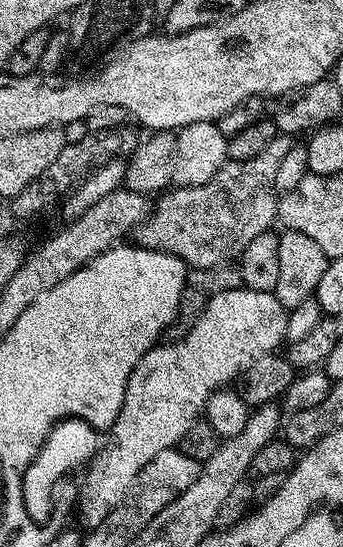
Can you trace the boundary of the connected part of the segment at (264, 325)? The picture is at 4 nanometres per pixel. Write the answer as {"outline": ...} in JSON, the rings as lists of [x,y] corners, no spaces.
{"outline":[[[245,286],[229,289],[225,293],[217,293],[208,298],[200,319],[183,341],[176,344],[160,342],[147,351],[145,357],[141,357],[127,382],[121,413],[115,424],[106,432],[105,442],[100,446],[95,458],[90,461],[86,468],[87,476],[79,487],[79,515],[83,518],[84,528],[90,529],[101,525],[101,521],[105,521],[105,517],[109,517],[109,513],[117,509],[125,493],[129,493],[133,481],[137,481],[141,469],[145,469],[145,465],[149,465],[149,461],[153,461],[157,453],[178,448],[185,433],[189,433],[194,423],[200,422],[211,394],[230,388],[247,367],[253,365],[253,361],[278,352],[284,346],[287,315],[288,312],[281,305],[281,301],[277,301],[272,292],[255,292]]]}

